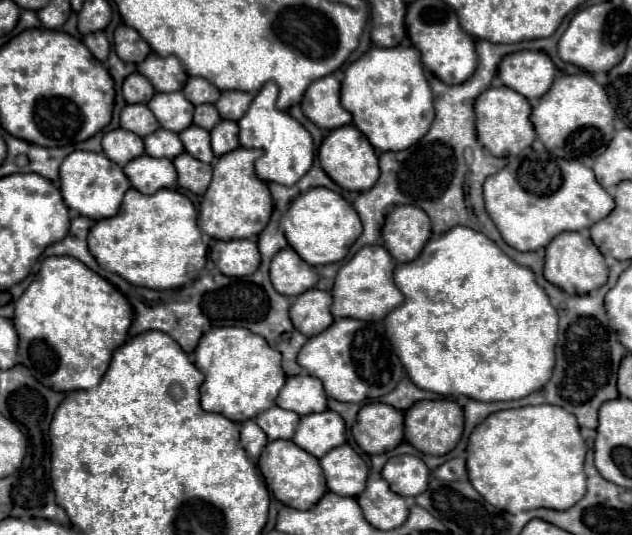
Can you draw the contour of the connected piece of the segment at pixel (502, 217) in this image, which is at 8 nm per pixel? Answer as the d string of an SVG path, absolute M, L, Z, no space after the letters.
M547 152L533 158L515 158L485 180L483 194L485 210L503 240L521 252L545 248L561 232L585 230L615 206L613 198L593 178L593 170L581 160L565 160Z

